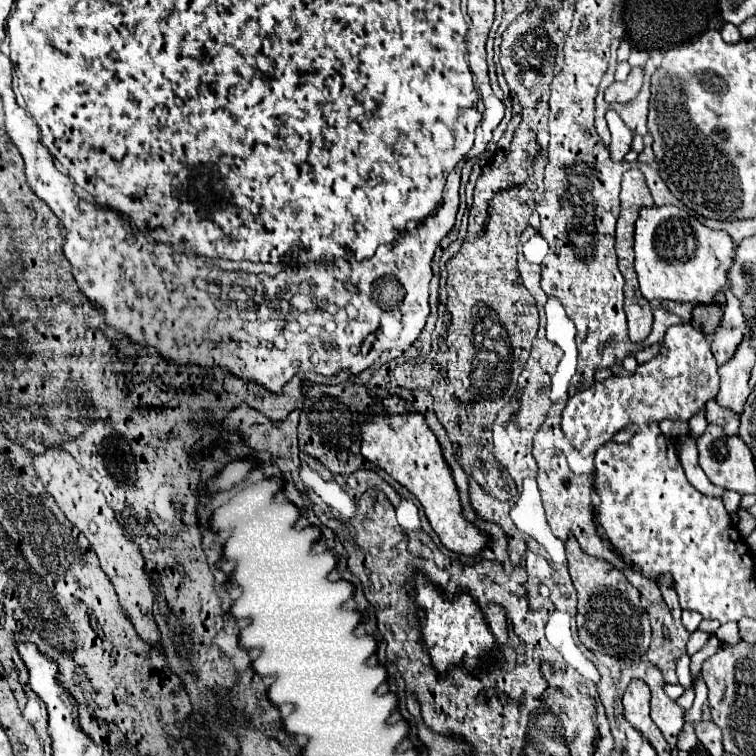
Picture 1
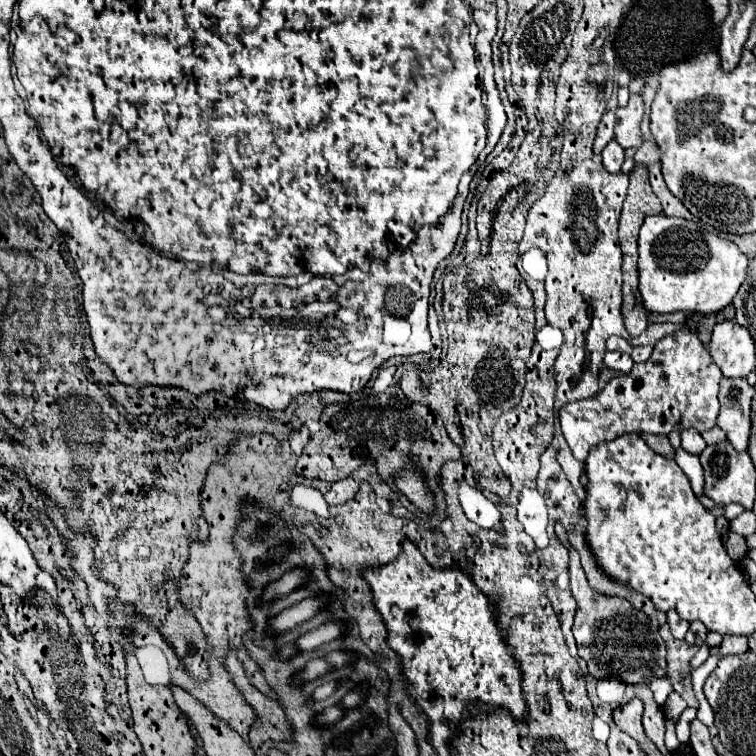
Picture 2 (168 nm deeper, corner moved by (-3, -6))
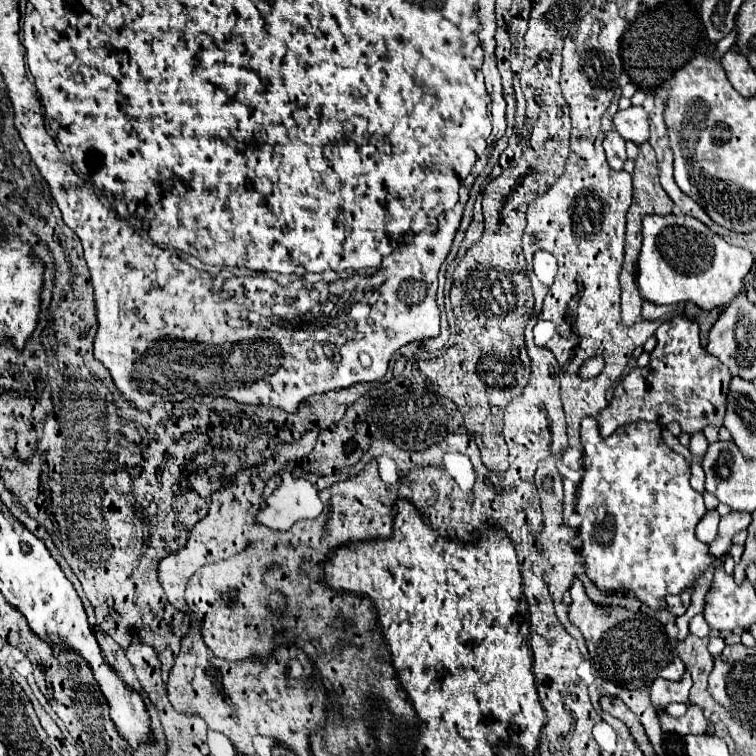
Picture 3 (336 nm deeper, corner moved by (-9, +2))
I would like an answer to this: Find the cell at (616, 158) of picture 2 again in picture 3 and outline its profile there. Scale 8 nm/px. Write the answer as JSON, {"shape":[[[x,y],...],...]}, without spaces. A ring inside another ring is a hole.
{"shape":[[[609,131],[609,135],[603,139],[603,149],[611,169],[621,171],[627,159],[627,153],[625,153],[625,141],[621,139],[621,135],[617,135],[617,131]]]}

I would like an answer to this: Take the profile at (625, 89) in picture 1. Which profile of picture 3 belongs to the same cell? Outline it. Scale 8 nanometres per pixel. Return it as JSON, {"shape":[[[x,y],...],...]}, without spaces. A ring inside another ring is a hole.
{"shape":[[[631,105],[629,109],[617,111],[613,123],[625,141],[635,141],[637,145],[641,145],[649,139],[649,117],[641,105]]]}

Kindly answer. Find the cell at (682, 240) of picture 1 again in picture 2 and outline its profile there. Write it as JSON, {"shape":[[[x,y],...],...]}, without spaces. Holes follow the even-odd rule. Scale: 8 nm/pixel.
{"shape":[[[653,215],[647,217],[639,231],[639,291],[643,307],[649,313],[719,313],[737,295],[747,277],[749,257],[743,255],[735,243],[725,241],[697,223]]]}

